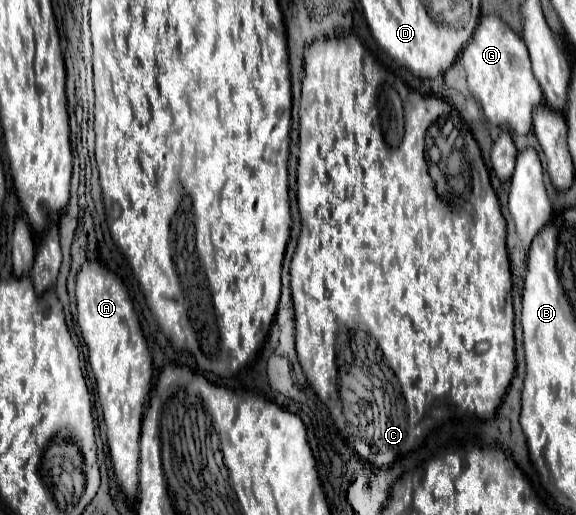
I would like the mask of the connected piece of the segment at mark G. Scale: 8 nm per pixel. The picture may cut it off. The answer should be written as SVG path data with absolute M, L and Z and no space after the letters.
M481 16L467 48L461 54L467 84L483 108L489 124L511 126L517 134L529 134L533 128L533 110L543 104L541 86L537 84L525 42L497 16Z

